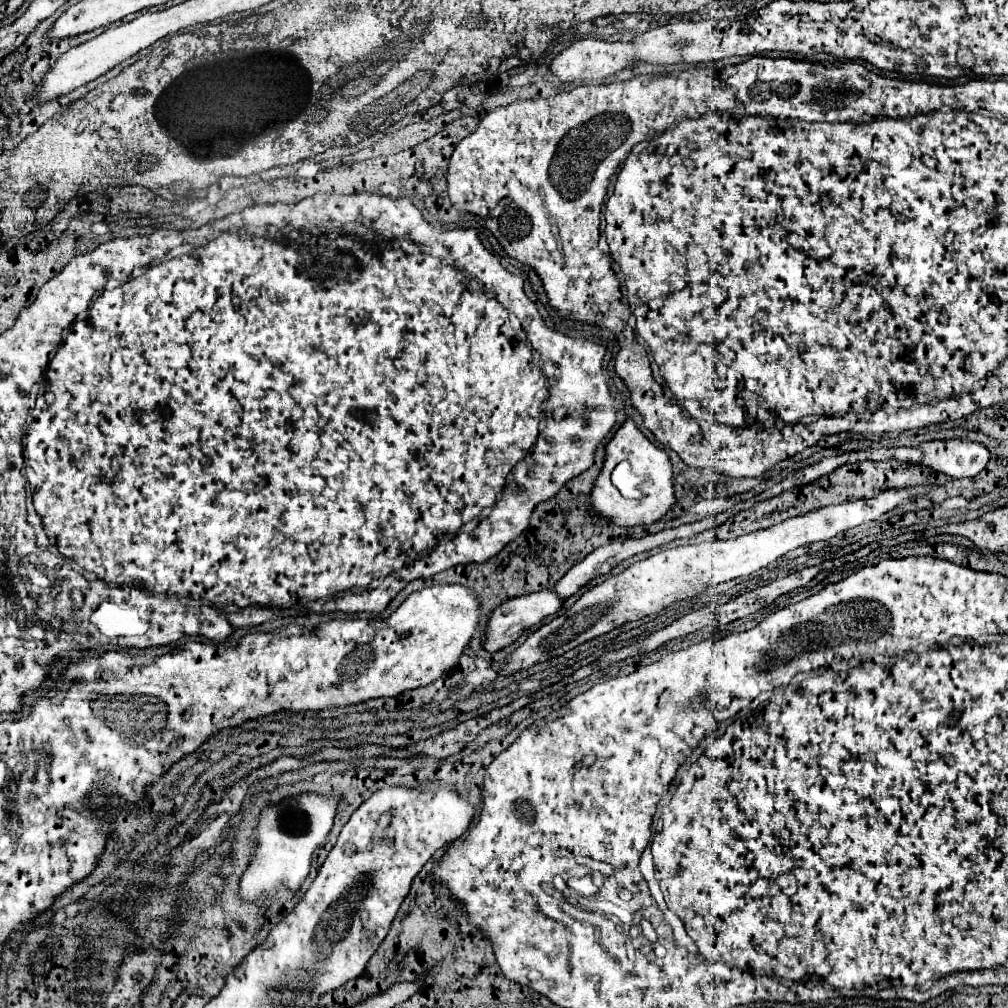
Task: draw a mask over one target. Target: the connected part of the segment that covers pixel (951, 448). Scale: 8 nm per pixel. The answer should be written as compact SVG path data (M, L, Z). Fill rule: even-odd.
M948 438L948 440L932 440L932 442L922 442L918 446L898 446L898 448L878 448L878 450L860 450L860 452L840 452L834 458L822 458L818 462L818 478L830 474L832 470L836 470L838 466L846 464L846 462L860 462L860 460L888 460L888 458L896 458L896 460L904 460L904 462L916 462L922 466L928 466L930 470L936 472L944 472L952 478L970 478L976 476L984 470L984 466L990 460L990 450L986 446L982 446L980 442L972 442L968 438Z

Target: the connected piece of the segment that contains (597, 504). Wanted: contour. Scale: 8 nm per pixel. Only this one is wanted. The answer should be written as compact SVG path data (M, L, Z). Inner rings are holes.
M628 418L624 422L624 426L614 434L614 438L608 442L606 446L606 460L604 460L604 468L594 484L594 490L590 494L590 502L592 508L598 516L602 518L612 518L616 524L620 526L638 526L638 524L652 524L660 518L666 516L666 512L674 506L676 502L676 492L674 492L674 476L672 476L672 464L668 454L654 446L634 424L632 418ZM620 460L630 460L634 468L642 470L648 474L648 480L640 486L640 490L644 492L644 498L640 500L626 500L620 496L620 492L610 484L610 474L614 470L614 466Z

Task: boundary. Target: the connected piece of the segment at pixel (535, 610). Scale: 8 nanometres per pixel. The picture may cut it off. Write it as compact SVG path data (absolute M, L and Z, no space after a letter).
M542 590L542 592L534 592L534 594L526 594L526 596L516 596L510 598L508 602L500 604L498 610L492 612L490 620L488 620L488 628L486 628L486 640L484 640L484 648L488 652L498 652L506 646L510 646L512 642L516 642L524 630L540 624L544 618L556 614L564 604L564 598L560 600L556 590Z

